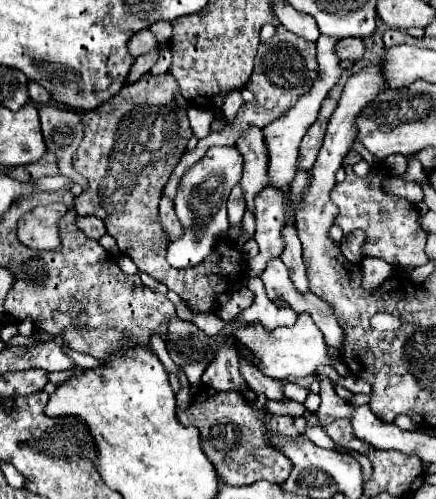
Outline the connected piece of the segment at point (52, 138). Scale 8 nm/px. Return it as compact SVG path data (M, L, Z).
M44 105L40 107L40 123L46 147L56 153L58 167L62 175L68 175L74 183L86 189L87 180L74 171L72 157L82 141L82 111L58 107L58 105Z

